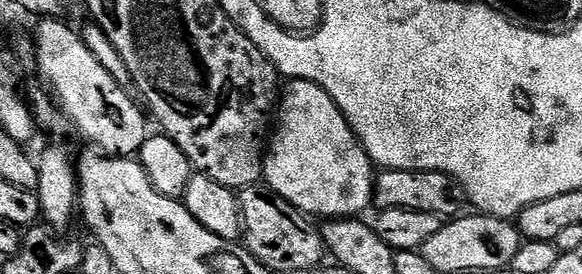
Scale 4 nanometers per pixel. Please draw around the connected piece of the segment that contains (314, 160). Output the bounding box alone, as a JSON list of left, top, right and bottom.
[263,79,374,220]

